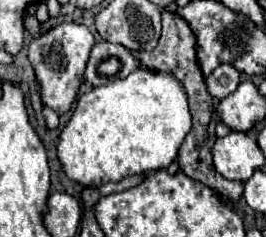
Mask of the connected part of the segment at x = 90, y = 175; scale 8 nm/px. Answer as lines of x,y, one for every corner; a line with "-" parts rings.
139,68
127,78
93,88
77,100
75,112
59,138
59,160
65,174
81,186
103,186
141,172
167,168
191,130
183,84
171,74

